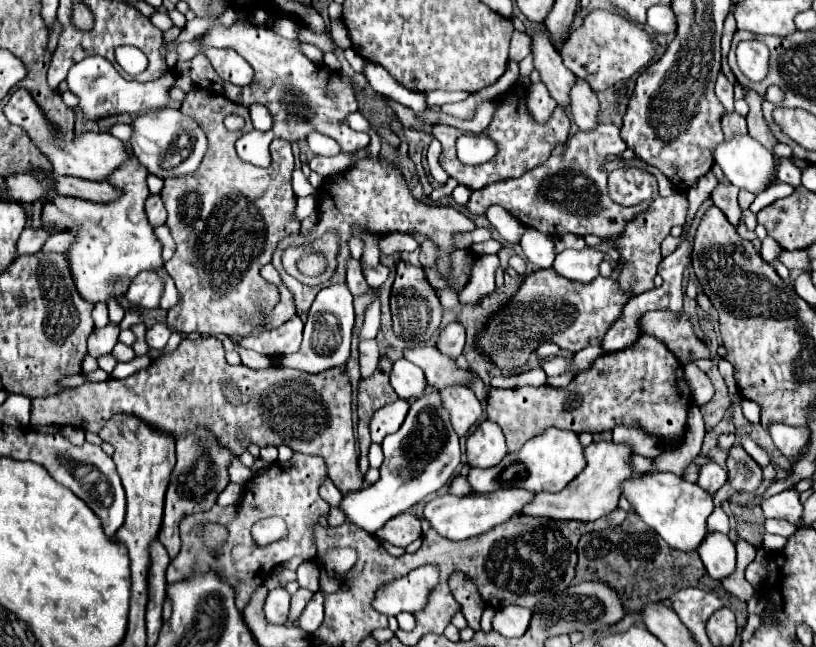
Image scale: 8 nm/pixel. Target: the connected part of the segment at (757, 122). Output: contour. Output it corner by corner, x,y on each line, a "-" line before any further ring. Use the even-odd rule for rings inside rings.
743,88
743,90
745,90
745,102
749,104
749,114
747,114
749,134
755,136
765,148
769,148
773,152
773,148
779,144
779,140
775,138
775,134
771,132
771,128
767,128
767,122
763,120
763,112
761,112
763,98
751,88

